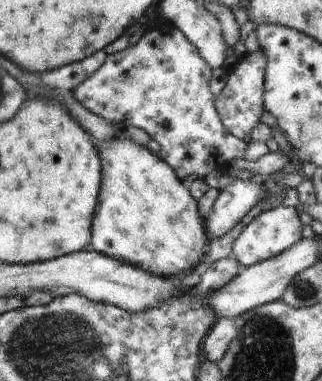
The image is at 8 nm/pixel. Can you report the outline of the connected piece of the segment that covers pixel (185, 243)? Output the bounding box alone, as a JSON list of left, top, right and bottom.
[90,135,210,277]

